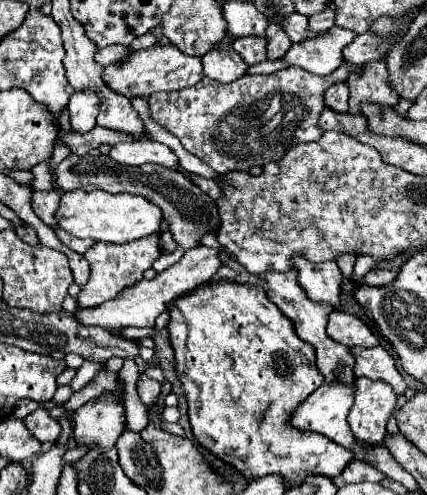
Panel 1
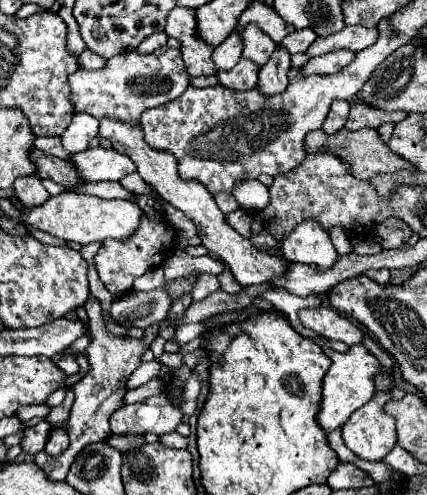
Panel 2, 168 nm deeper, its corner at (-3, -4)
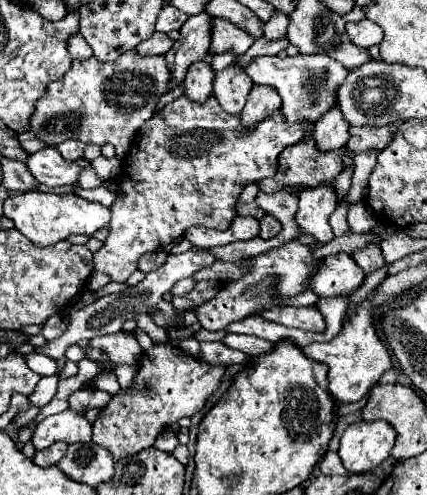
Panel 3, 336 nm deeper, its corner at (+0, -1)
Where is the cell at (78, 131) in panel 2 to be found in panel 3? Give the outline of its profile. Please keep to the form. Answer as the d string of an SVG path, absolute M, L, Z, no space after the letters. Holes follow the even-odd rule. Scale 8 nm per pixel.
M67 139L61 145L57 145L57 149L61 151L61 155L65 159L69 159L69 161L81 157L83 155L83 147L85 147L85 143L83 141L77 141L77 139Z

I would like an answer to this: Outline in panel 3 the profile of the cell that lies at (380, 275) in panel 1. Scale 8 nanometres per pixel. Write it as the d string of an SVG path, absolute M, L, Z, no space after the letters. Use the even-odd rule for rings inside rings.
M377 245L367 247L367 249L363 249L363 251L357 251L357 253L353 253L351 257L355 259L355 263L357 263L367 275L373 273L373 271L377 271L377 269L381 269L381 267L385 265L383 255L381 255L381 249L379 249Z

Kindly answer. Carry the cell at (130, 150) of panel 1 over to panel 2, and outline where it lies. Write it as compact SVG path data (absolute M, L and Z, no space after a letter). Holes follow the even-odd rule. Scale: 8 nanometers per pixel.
M88 148L78 154L72 154L68 160L78 176L90 184L100 180L120 180L130 172L136 172L136 166L132 160L116 150L104 150L104 148Z

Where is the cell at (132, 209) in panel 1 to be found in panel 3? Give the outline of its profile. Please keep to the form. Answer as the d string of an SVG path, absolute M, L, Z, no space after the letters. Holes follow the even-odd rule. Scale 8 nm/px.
M29 191L19 193L13 197L7 197L3 203L5 217L13 219L15 229L21 231L33 245L45 247L55 245L69 235L87 235L91 237L97 229L103 229L111 221L111 209L103 207L101 203L87 201L75 193L57 195L57 193L41 193L41 191Z

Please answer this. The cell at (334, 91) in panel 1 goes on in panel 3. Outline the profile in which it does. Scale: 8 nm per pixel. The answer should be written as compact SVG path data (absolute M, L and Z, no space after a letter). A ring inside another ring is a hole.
M331 107L327 113L321 115L321 121L317 121L317 125L313 127L313 139L317 141L317 147L321 151L329 151L329 149L337 149L343 147L349 139L349 123L345 121L345 117L341 117L341 109Z

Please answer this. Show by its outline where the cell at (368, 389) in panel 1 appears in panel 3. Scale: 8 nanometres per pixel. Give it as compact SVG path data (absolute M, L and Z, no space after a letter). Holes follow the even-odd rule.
M359 421L345 429L339 441L339 457L349 473L367 473L389 457L395 429L387 421Z

